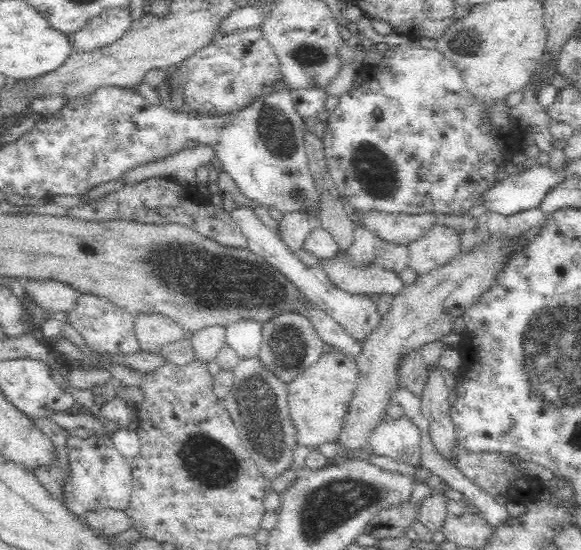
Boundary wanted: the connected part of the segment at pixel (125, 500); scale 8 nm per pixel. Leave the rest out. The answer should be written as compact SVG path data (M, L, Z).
M73 435L68 437L67 445L74 477L73 482L67 487L64 507L74 516L82 516L88 508L100 506L126 510L133 490L133 458L126 458L120 454L110 438L100 436L82 439Z

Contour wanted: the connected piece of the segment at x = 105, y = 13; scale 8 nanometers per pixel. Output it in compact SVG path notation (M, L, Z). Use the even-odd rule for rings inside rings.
M129 5L102 10L83 30L71 36L76 51L94 50L122 38L132 27L133 12Z

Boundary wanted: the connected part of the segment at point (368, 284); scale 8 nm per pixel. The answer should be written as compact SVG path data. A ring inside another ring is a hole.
M324 260L320 266L329 270L328 278L340 290L354 294L398 294L404 288L401 272L373 267L372 269L356 270L348 265L347 260Z

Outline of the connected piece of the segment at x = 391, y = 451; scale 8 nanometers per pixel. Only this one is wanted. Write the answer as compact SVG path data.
M384 416L370 433L368 444L372 446L374 454L388 456L396 462L417 466L420 462L421 439L422 429L411 418L403 416L394 419L390 416Z

